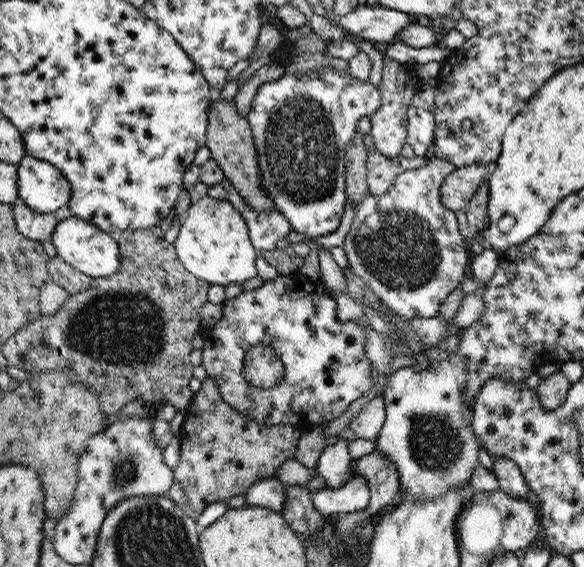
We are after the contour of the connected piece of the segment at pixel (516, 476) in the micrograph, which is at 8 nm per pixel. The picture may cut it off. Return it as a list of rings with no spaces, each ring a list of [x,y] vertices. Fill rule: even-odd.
[[[493,456],[492,462],[499,489],[515,498],[527,498],[528,485],[519,466],[505,456]]]

